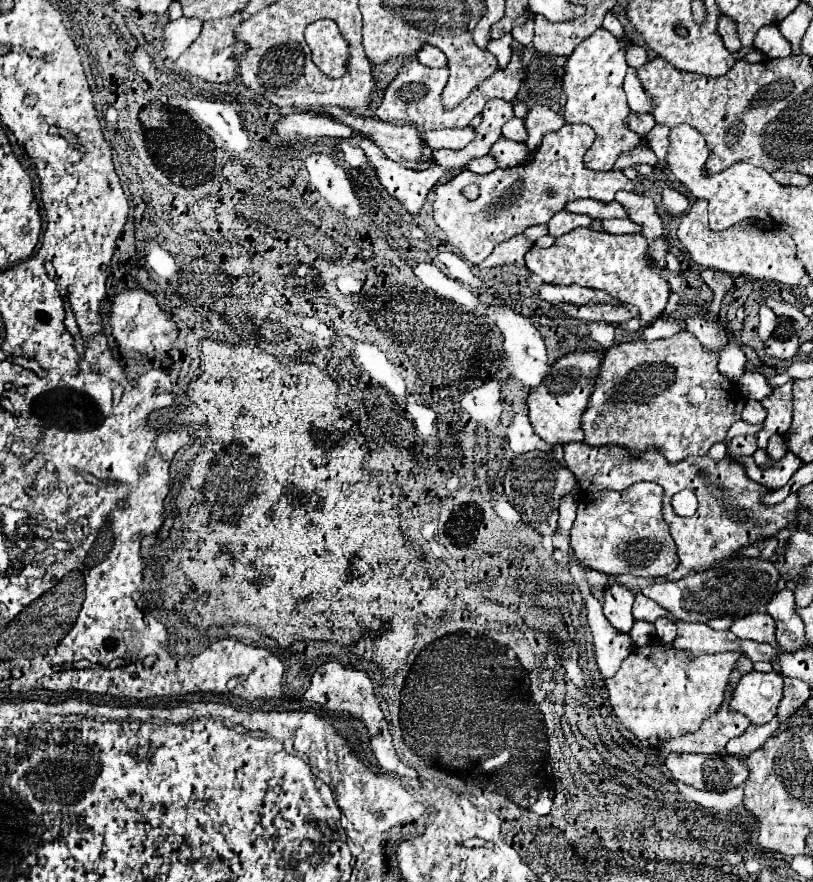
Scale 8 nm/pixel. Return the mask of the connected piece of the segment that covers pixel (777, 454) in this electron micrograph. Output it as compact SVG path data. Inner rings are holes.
M782 434L772 436L772 438L770 438L770 442L768 442L766 452L770 454L770 458L774 458L774 460L782 460L782 458L786 456L786 448L784 448L784 436L782 436Z

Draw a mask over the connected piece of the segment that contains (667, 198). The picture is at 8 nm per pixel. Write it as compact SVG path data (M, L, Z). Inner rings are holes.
M664 188L662 192L662 206L666 208L666 212L670 216L682 216L688 208L688 198L684 194L680 194L678 190L672 188Z

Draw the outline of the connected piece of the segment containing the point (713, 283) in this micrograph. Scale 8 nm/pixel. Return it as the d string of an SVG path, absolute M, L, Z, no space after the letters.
M704 270L702 272L702 280L714 290L713 301L709 307L709 312L712 316L718 314L721 308L721 302L724 294L728 292L728 288L732 286L734 278L728 276L726 272L716 272L716 270Z

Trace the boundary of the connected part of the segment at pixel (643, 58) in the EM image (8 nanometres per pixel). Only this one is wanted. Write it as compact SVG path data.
M628 46L628 64L632 68L644 66L648 60L650 58L648 58L648 54L646 54L646 50L642 46Z

